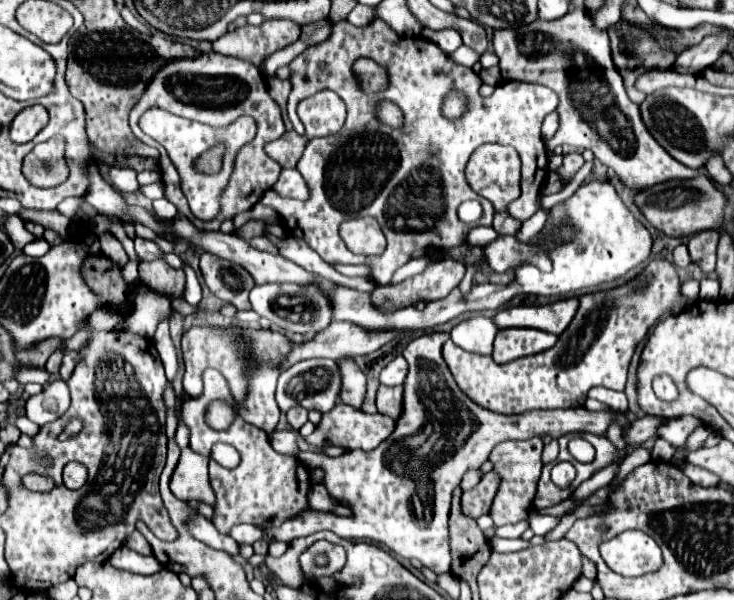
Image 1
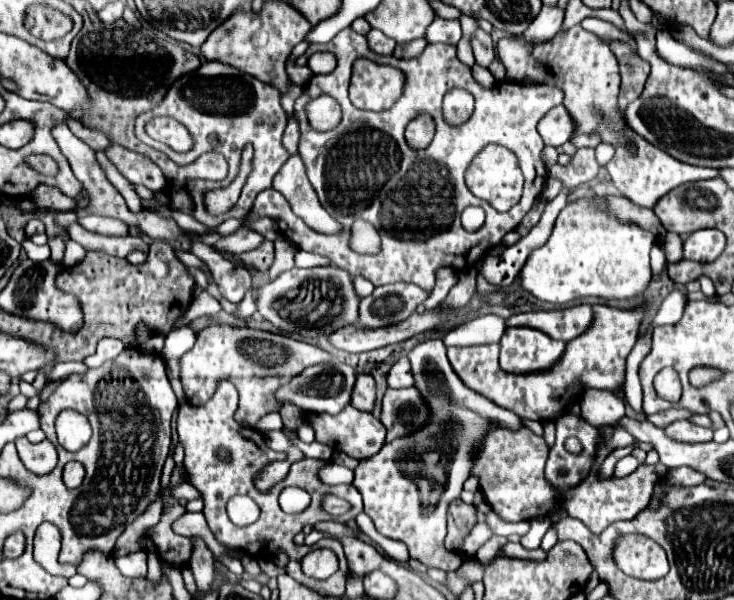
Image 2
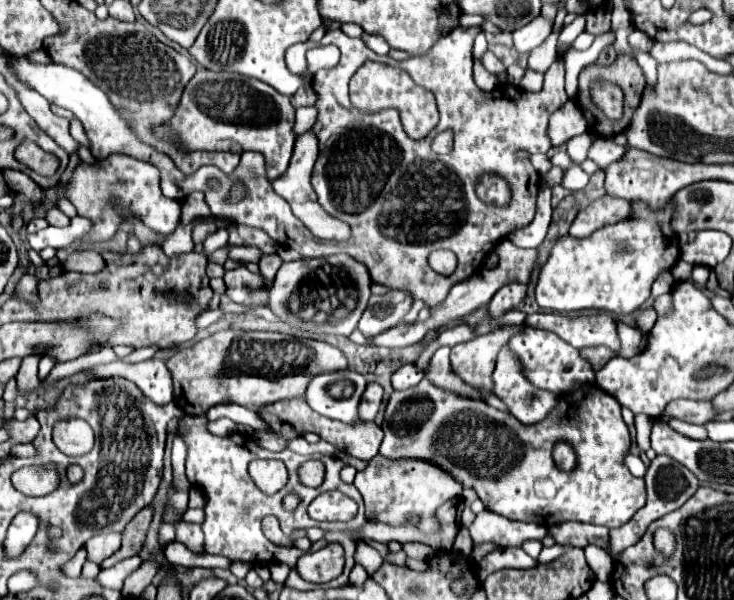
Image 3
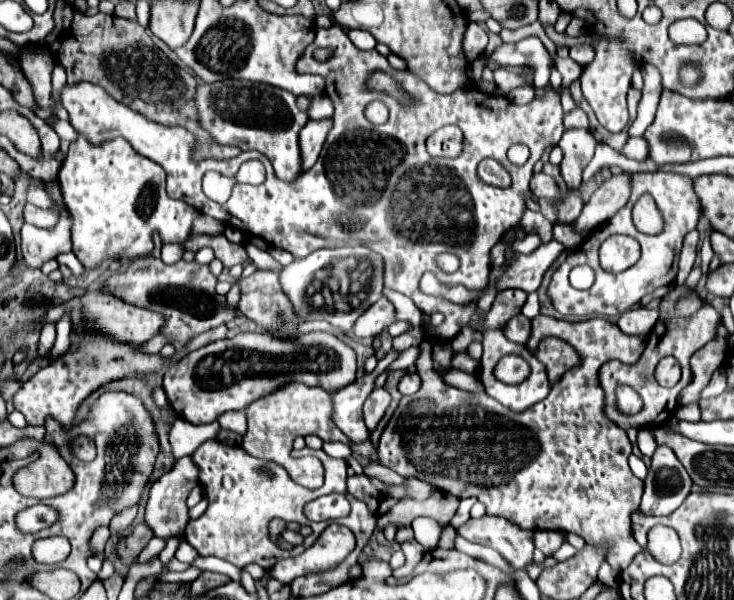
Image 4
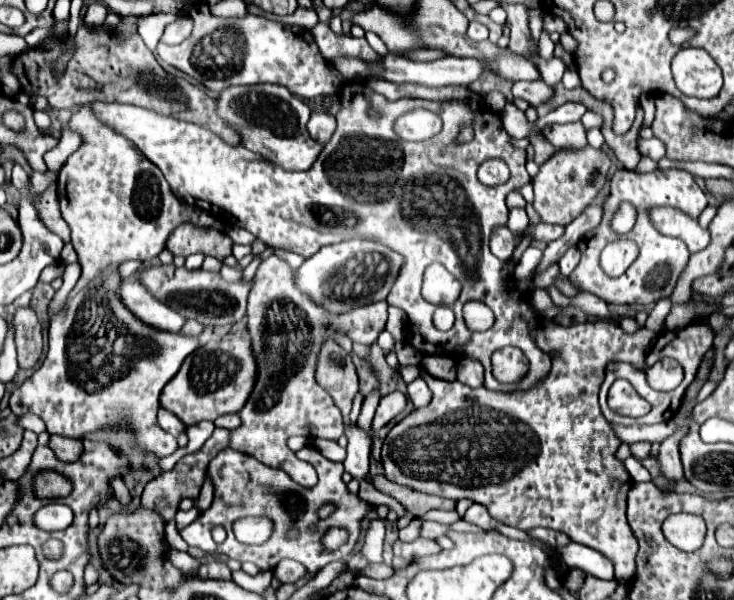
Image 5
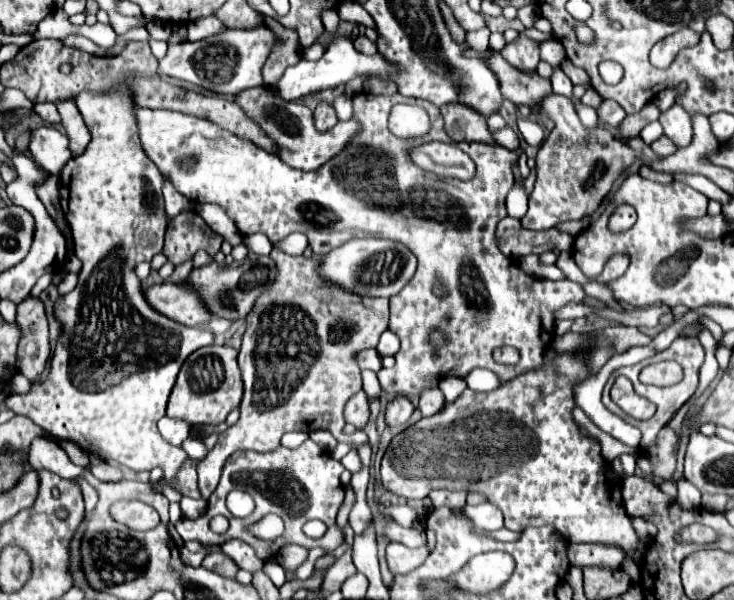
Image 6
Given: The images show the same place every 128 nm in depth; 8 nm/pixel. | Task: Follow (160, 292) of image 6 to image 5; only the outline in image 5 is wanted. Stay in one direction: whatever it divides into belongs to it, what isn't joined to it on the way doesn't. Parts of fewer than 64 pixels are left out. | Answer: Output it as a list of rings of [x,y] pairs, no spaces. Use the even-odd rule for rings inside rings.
[[[124,278],[120,288],[120,300],[128,304],[130,312],[138,318],[144,320],[144,324],[152,324],[152,328],[162,328],[166,332],[178,332],[182,324],[186,322],[176,310],[172,310],[166,304],[160,304],[154,296],[146,292],[144,286],[140,286],[136,280]]]

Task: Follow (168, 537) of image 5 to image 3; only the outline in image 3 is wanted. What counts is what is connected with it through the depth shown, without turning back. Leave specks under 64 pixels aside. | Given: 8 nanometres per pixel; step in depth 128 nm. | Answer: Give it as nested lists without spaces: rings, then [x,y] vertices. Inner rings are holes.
[[[170,542],[164,550],[164,556],[174,566],[188,566],[188,568],[230,568],[230,560],[224,556],[210,556],[210,554],[194,554],[180,542]]]

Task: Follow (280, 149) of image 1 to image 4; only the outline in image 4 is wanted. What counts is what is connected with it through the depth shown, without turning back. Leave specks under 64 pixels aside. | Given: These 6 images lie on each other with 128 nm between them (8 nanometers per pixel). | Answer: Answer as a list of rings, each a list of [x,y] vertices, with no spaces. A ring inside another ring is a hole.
[[[316,96],[310,104],[310,108],[306,110],[308,112],[308,118],[310,120],[324,120],[324,118],[330,118],[334,108],[332,108],[332,102],[326,98],[326,96]]]

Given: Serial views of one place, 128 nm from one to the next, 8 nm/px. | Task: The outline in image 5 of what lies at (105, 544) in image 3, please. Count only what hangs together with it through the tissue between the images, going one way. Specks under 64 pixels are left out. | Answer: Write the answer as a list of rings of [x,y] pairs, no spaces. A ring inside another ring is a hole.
[[[114,480],[114,494],[116,494],[116,500],[122,504],[122,506],[128,506],[132,502],[132,496],[128,492],[128,488],[124,486],[122,480]]]

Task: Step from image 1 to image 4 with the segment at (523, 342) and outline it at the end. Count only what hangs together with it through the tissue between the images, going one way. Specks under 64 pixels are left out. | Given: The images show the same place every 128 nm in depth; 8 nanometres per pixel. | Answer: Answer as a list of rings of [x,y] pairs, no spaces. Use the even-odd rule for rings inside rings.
[[[554,336],[542,338],[534,350],[534,356],[544,364],[551,385],[556,383],[566,370],[574,368],[580,362],[580,356],[574,352],[574,348]]]

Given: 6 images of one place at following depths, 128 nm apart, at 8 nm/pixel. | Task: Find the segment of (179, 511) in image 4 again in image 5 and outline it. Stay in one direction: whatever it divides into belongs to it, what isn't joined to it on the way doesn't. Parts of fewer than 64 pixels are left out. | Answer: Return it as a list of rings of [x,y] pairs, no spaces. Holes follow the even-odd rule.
[[[216,428],[214,434],[204,442],[204,446],[198,450],[198,452],[192,452],[192,454],[186,454],[184,458],[180,458],[176,462],[176,466],[164,474],[160,474],[158,478],[150,480],[142,492],[142,506],[144,508],[152,508],[154,512],[160,512],[162,520],[170,522],[174,518],[174,514],[178,512],[178,504],[182,498],[198,498],[200,494],[200,488],[206,480],[206,468],[212,460],[212,456],[216,456],[216,452],[228,448],[230,444],[230,430],[226,428]]]

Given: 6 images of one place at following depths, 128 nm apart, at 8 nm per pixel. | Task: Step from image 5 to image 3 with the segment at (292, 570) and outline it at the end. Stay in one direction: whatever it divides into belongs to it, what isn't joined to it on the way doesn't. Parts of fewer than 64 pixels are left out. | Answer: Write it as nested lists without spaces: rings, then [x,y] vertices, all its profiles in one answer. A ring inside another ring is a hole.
[[[328,544],[318,552],[306,552],[298,560],[298,574],[314,584],[324,584],[340,576],[344,566],[344,550],[340,544]],[[274,562],[270,566],[270,572],[272,572],[272,580],[280,582],[280,584],[284,584],[284,580],[288,578],[288,566],[282,564],[282,562]]]

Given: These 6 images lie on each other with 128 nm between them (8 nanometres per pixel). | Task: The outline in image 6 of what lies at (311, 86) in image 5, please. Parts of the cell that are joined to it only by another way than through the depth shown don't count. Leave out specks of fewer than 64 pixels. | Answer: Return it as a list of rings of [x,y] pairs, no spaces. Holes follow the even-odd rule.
[[[153,20],[146,26],[152,38],[159,39],[168,44],[166,56],[158,62],[158,75],[161,77],[180,78],[188,80],[196,86],[208,88],[216,94],[238,94],[246,88],[262,86],[262,66],[270,56],[272,48],[278,44],[274,32],[268,26],[256,26],[250,30],[226,28],[220,36],[208,36],[208,40],[198,42],[168,43],[171,36],[171,24]]]

